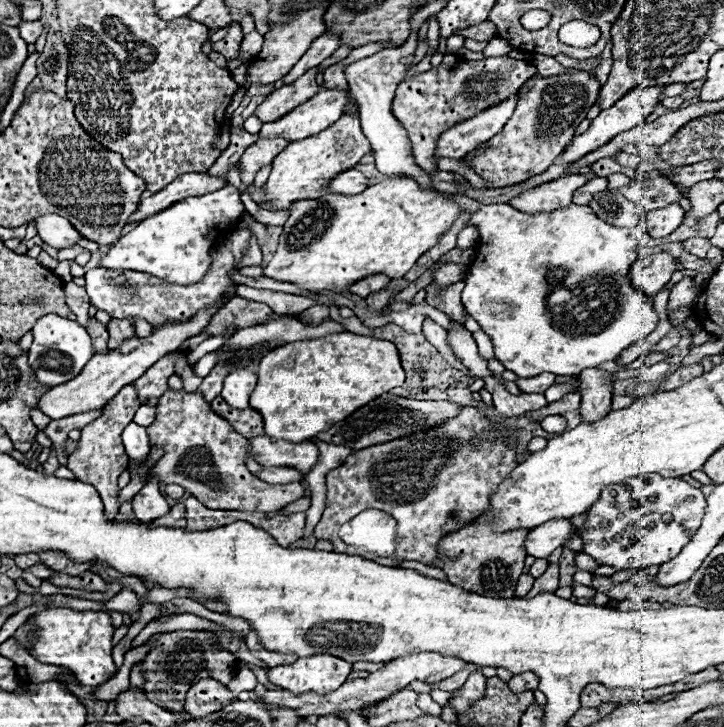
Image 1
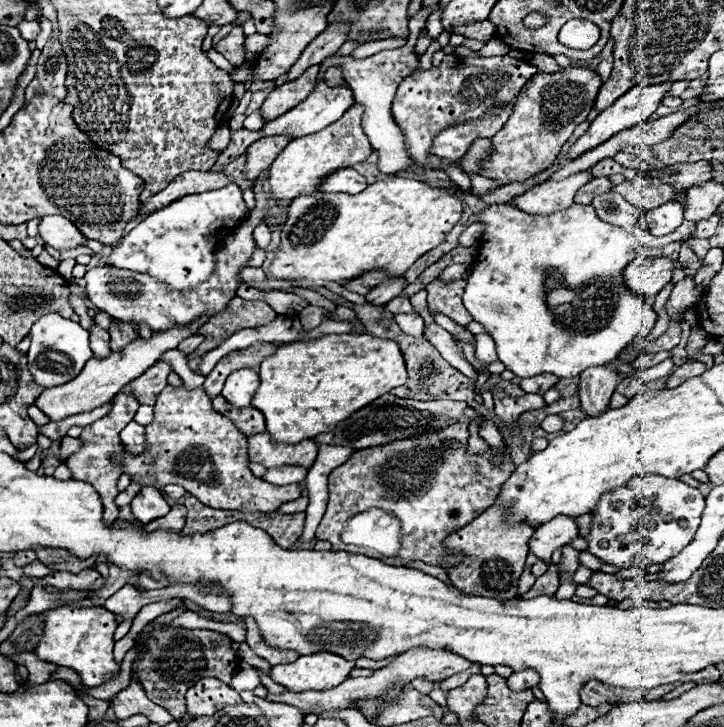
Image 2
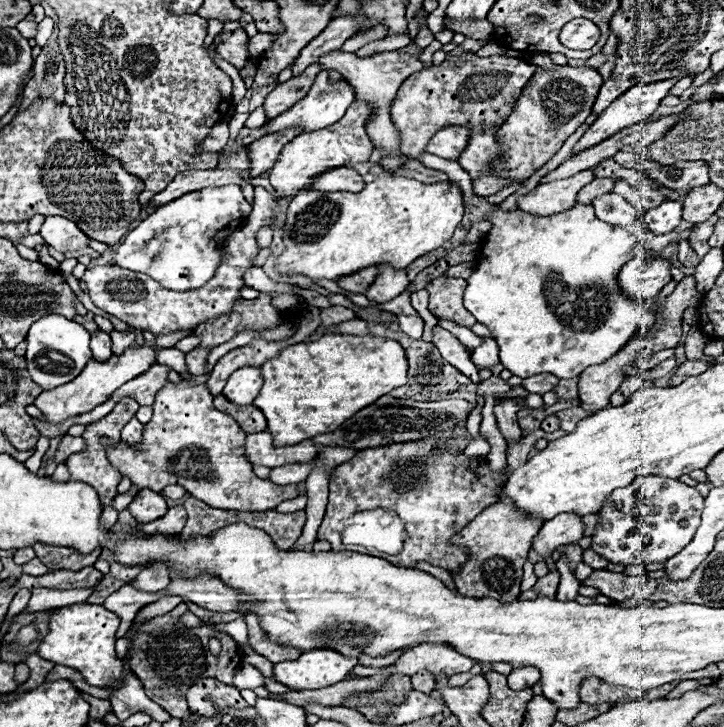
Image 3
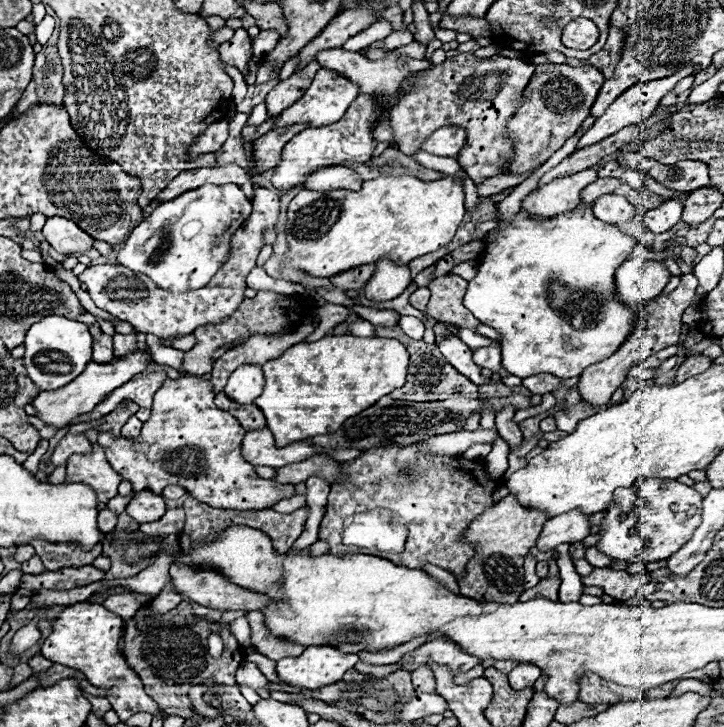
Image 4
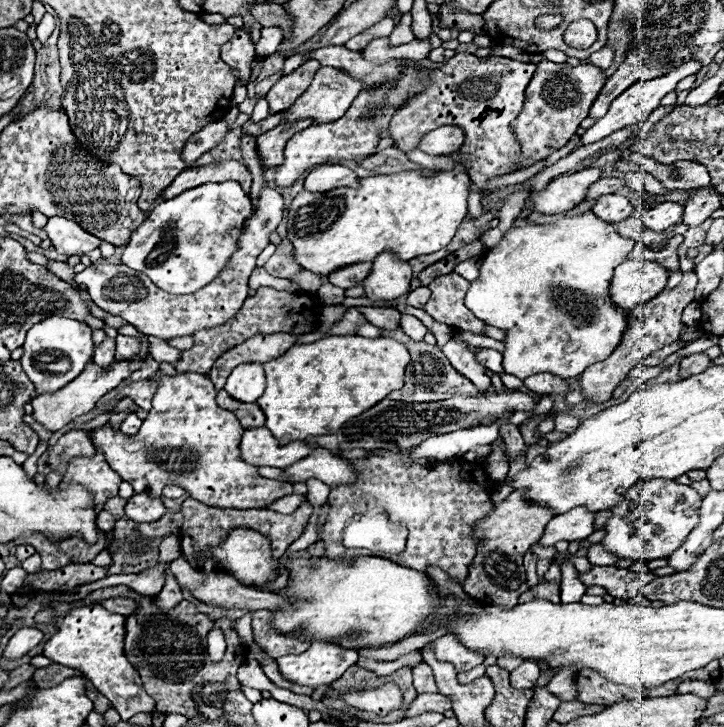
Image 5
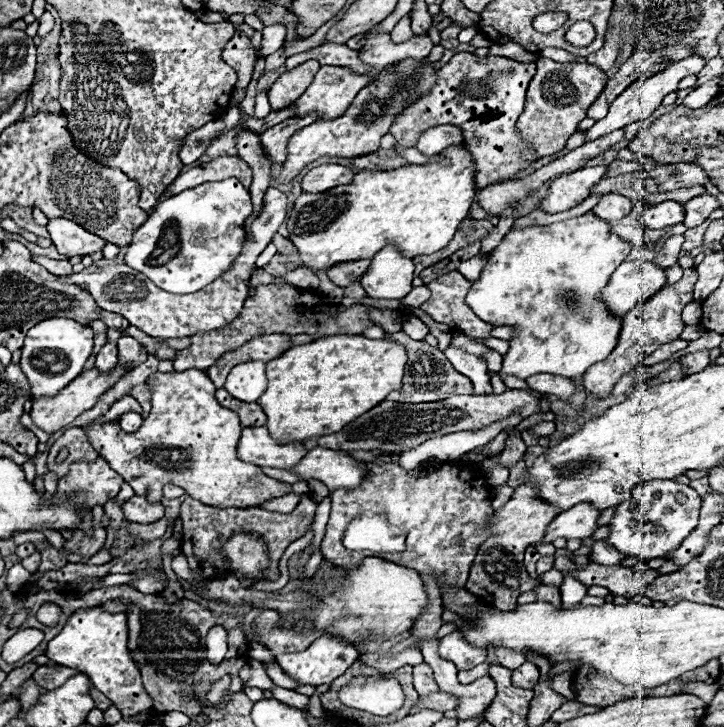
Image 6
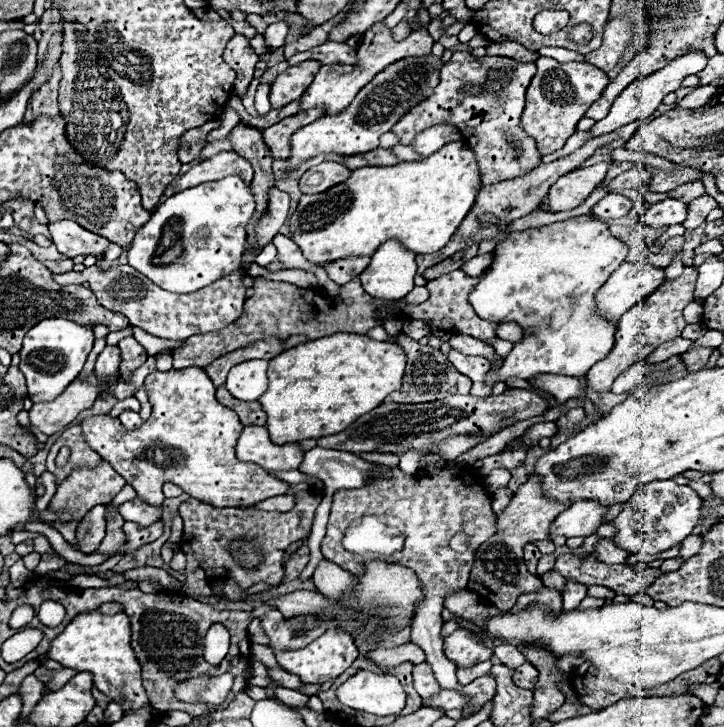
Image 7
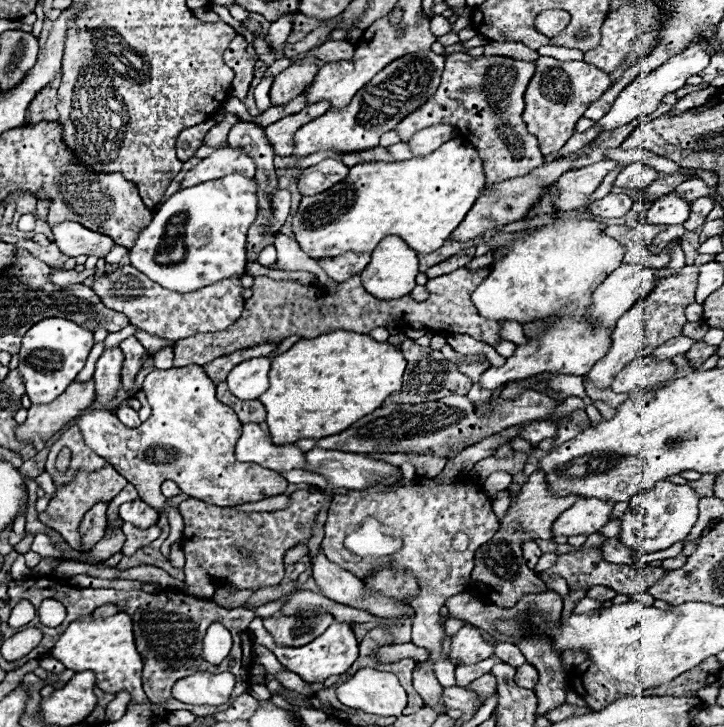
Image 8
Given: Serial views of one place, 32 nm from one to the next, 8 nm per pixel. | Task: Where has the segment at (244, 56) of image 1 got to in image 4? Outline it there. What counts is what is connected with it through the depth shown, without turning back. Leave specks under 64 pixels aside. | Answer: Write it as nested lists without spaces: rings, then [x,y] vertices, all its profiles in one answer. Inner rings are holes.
[[[260,32],[254,40],[252,40],[252,50],[254,50],[254,56],[256,58],[262,58],[264,54],[268,54],[274,46],[276,46],[276,40],[280,38],[278,32]]]

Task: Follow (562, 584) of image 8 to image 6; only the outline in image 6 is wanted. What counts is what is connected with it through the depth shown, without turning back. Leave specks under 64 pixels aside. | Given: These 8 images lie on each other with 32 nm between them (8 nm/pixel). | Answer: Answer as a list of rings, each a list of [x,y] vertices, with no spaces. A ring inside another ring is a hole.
[[[552,567],[548,572],[541,575],[541,582],[560,587],[563,582],[563,574],[555,567]]]

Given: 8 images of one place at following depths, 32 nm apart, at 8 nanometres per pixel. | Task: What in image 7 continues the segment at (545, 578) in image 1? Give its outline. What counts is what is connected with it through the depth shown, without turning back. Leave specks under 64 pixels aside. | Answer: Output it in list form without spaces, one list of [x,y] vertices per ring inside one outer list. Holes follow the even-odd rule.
[[[548,586],[542,590],[530,592],[530,594],[522,594],[510,612],[518,612],[528,604],[546,604],[552,608],[552,612],[560,612],[562,610],[562,594],[556,588],[548,588]]]

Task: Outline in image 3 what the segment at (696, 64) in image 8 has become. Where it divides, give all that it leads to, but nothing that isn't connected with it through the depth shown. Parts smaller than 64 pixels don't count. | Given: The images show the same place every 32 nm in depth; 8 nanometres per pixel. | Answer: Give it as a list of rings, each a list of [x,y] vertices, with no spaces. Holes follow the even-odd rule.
[[[678,78],[662,80],[662,82],[656,82],[656,84],[638,84],[638,86],[630,88],[628,92],[624,92],[620,98],[616,98],[616,100],[596,118],[594,124],[590,124],[588,132],[574,144],[572,156],[578,154],[578,152],[582,152],[582,150],[586,150],[586,148],[592,148],[592,146],[604,142],[606,138],[614,136],[616,132],[620,132],[620,130],[624,130],[624,128],[630,128],[630,126],[636,126],[636,124],[648,120],[648,118],[652,116],[652,112],[660,106],[660,100],[668,94],[668,90],[670,90],[676,82],[678,82]]]

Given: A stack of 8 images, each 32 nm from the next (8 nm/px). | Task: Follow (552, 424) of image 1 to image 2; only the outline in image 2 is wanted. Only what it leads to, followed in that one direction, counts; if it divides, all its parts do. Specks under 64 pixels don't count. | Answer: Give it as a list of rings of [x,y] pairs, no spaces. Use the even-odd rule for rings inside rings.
[[[546,416],[544,420],[542,420],[542,424],[540,424],[540,428],[542,430],[546,430],[546,432],[560,432],[560,430],[564,430],[564,418],[560,418],[560,416]]]

